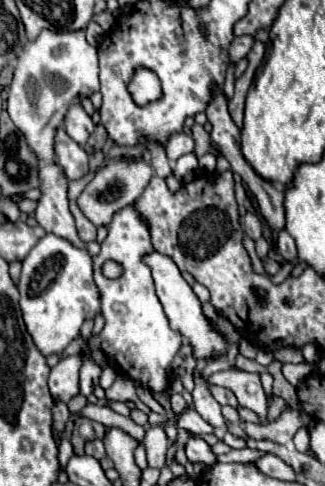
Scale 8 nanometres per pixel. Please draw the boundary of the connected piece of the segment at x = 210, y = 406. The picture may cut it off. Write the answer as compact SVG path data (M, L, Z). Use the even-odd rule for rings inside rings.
M195 373L195 389L193 389L193 407L195 411L211 425L215 431L227 429L227 419L221 415L221 405L209 393L209 383Z

